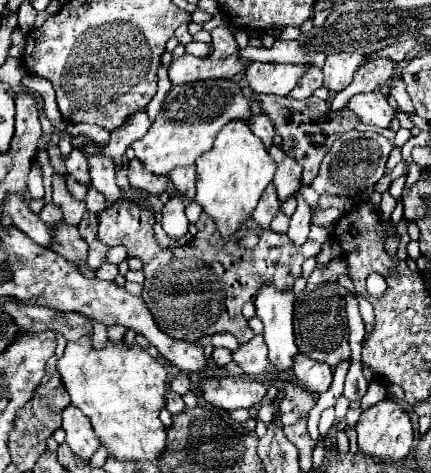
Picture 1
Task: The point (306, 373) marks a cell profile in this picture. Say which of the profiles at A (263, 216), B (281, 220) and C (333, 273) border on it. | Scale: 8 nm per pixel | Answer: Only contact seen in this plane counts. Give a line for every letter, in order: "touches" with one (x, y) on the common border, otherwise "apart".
A: apart
B: apart
C: touches (315, 359)

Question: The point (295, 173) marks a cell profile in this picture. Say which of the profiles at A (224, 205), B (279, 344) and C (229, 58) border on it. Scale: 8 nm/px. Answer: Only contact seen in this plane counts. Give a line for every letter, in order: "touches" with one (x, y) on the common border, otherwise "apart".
A: touches (275, 165)
B: apart
C: apart

